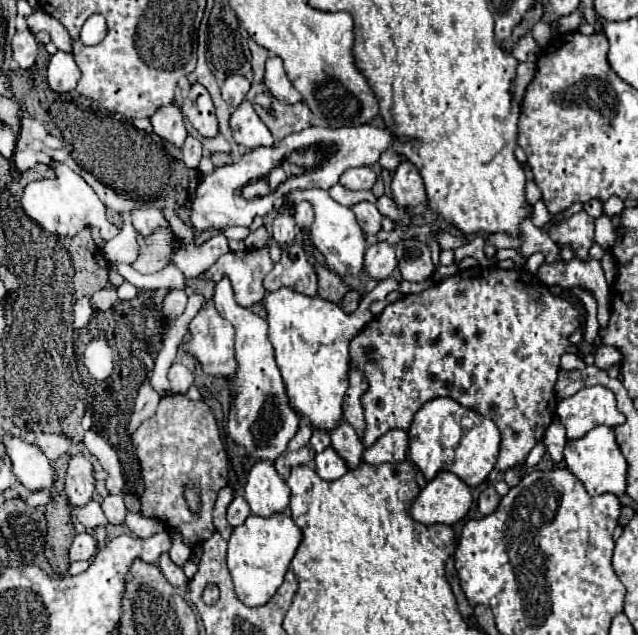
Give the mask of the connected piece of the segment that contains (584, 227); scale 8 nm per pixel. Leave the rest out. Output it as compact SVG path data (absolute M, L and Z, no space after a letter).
M579 212L575 216L571 216L569 220L563 220L561 224L553 226L549 230L549 236L559 246L573 248L577 252L577 258L587 260L589 248L593 244L593 228L595 228L593 222L595 220L587 212Z

